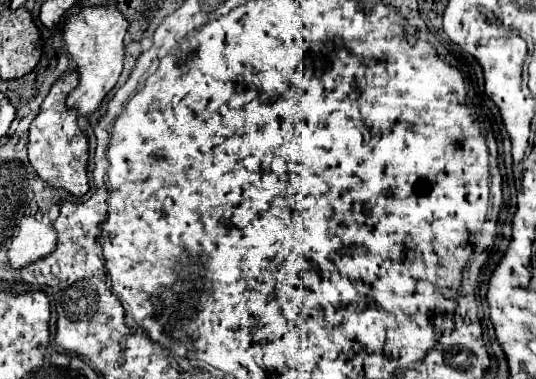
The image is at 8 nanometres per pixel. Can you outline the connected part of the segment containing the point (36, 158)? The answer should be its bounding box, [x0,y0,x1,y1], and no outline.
[28,69,88,195]

